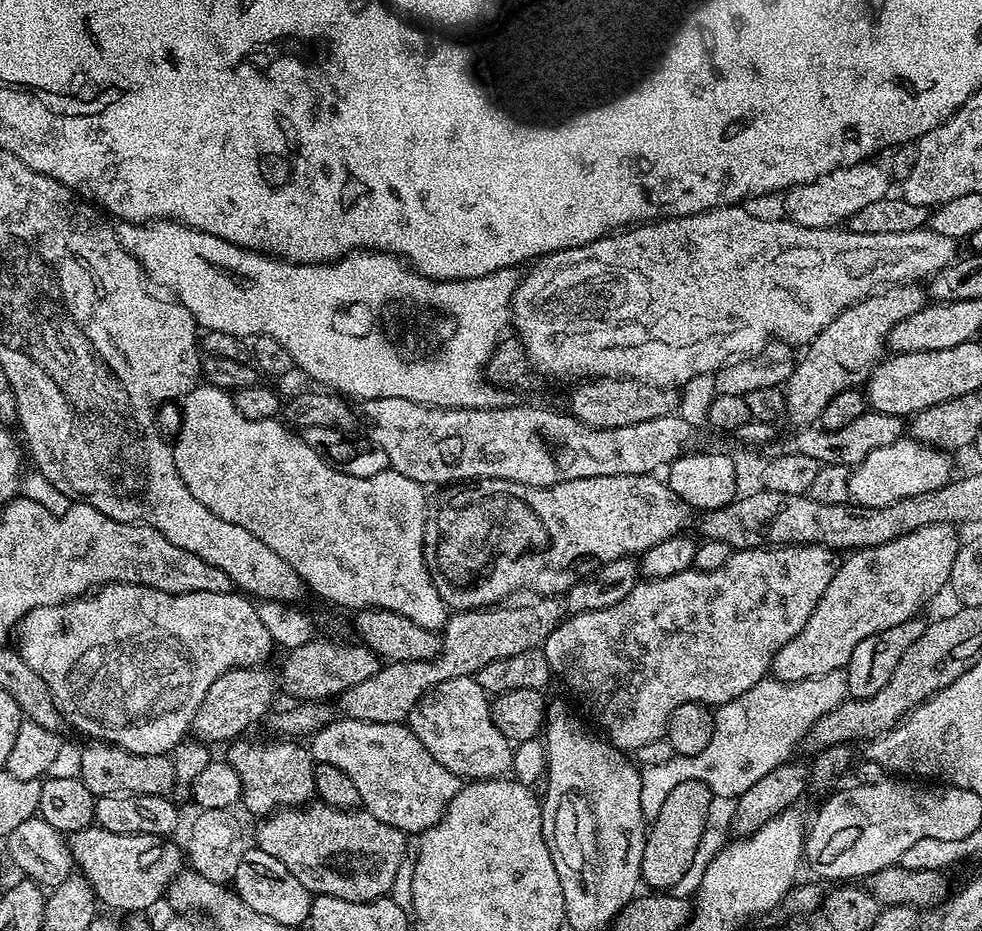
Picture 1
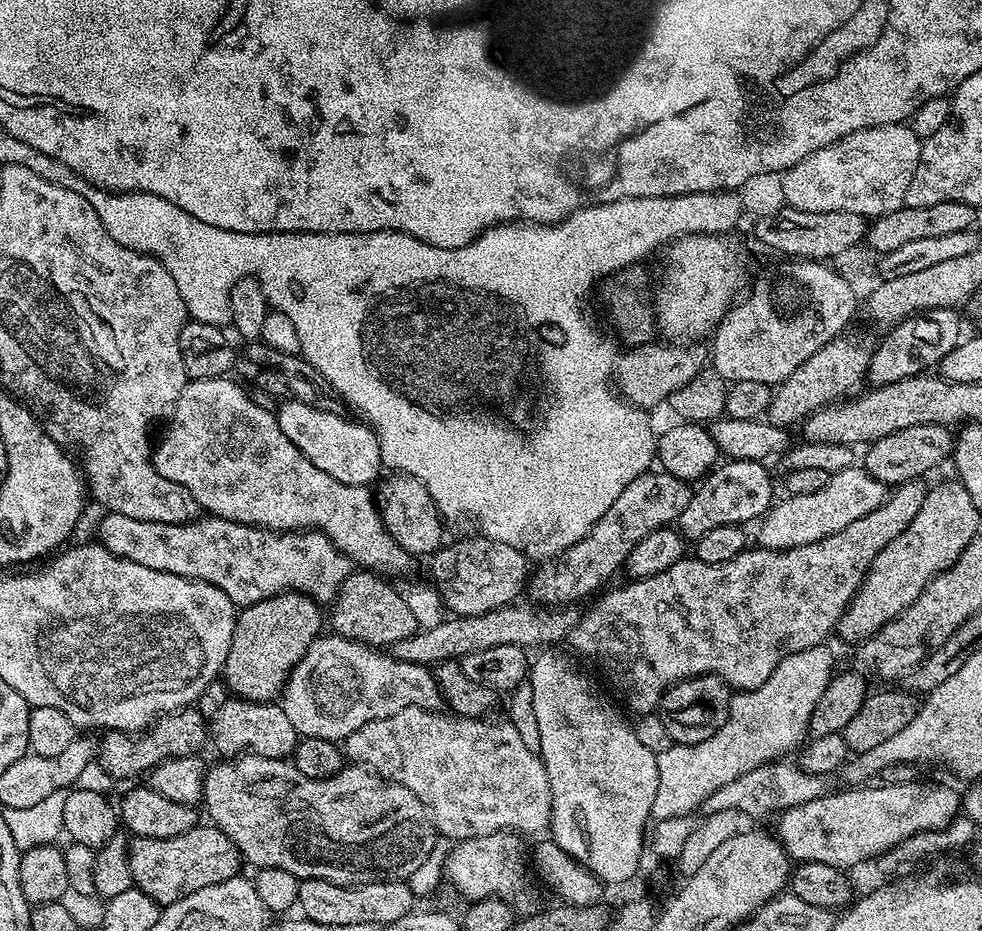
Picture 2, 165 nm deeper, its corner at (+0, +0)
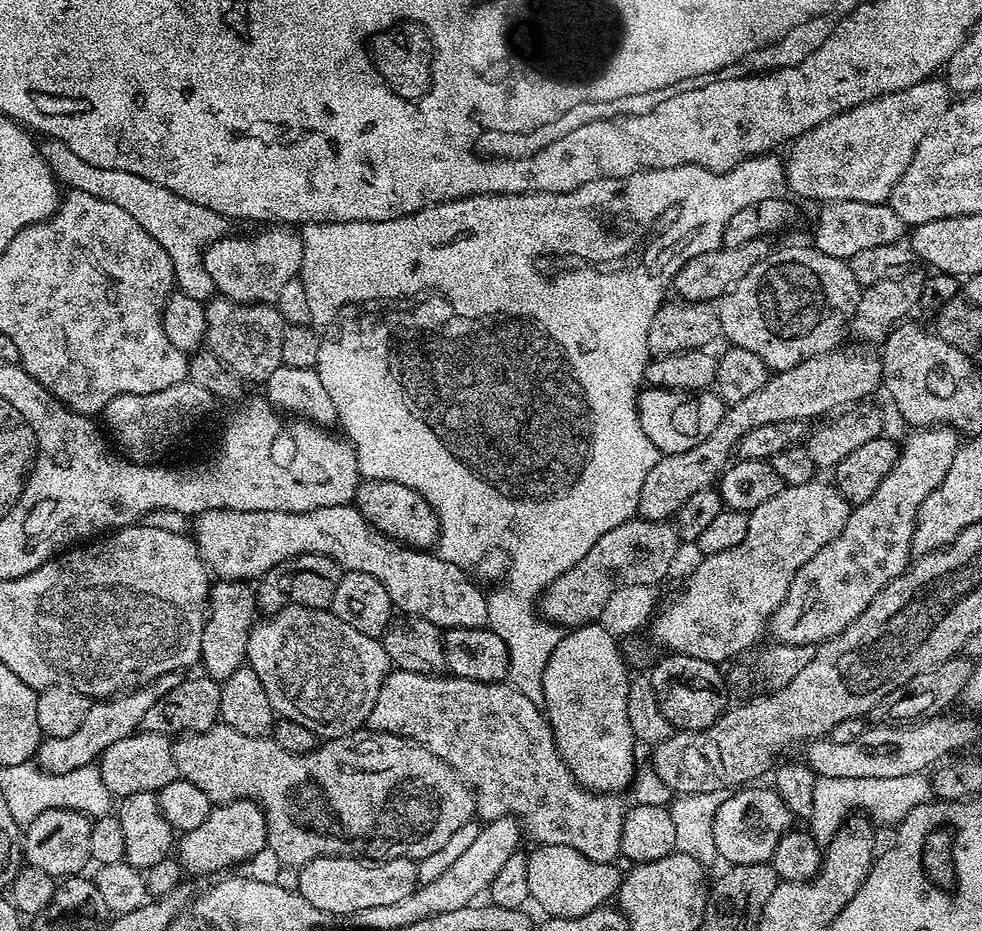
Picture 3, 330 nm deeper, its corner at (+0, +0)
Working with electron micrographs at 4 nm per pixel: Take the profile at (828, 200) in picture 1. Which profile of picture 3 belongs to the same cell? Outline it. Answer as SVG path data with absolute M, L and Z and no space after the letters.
M929 78L904 90L867 100L836 116L831 116L826 122L814 126L810 131L802 133L791 141L784 165L788 188L793 192L791 195L801 196L804 200L820 200L819 202L849 200L885 203L891 197L898 178L906 174L906 166L910 166L914 150L918 150L922 138L926 138L926 134L942 118L949 103L950 93L947 83L940 78Z

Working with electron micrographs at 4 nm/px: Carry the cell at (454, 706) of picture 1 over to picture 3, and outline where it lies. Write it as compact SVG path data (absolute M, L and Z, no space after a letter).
M288 604L264 619L249 634L246 664L262 681L273 713L314 730L317 738L363 729L390 671L383 643L354 630L328 608Z

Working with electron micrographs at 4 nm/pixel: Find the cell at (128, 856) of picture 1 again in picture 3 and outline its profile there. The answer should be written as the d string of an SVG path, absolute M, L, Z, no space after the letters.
M235 800L234 802L230 802L229 804L218 804L213 807L211 814L206 818L206 822L201 822L198 826L194 826L194 830L190 830L189 832L183 833L179 837L178 840L178 859L180 862L180 867L183 869L185 873L188 872L192 876L212 876L215 877L217 874L227 873L229 870L227 868L232 868L235 864L244 864L247 860L252 860L256 855L261 851L262 853L267 849L268 846L268 831L266 830L266 818L264 817L264 811L259 808L253 800Z

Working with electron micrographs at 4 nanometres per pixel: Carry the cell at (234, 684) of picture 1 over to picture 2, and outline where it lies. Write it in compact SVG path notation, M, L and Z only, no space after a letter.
M293 591L241 607L222 669L222 680L228 685L229 693L241 700L275 701L283 693L296 663L321 635L320 612L321 605L311 596Z

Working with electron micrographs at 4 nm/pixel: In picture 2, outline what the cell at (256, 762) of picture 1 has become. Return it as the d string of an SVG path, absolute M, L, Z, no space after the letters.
M230 698L219 708L218 712L210 719L210 740L216 743L216 748L224 758L235 758L241 754L251 754L262 758L282 760L295 753L298 737L290 718L286 718L286 710L276 702L262 700L241 700Z

